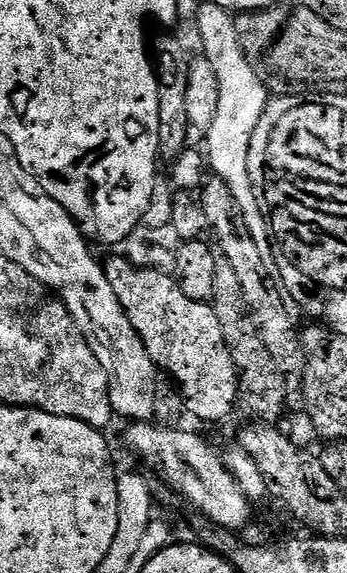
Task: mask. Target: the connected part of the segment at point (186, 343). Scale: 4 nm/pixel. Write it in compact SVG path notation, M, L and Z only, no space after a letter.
M125 255L105 258L104 268L108 283L112 283L112 291L116 291L116 299L120 299L120 307L124 307L132 327L136 327L136 335L140 335L148 355L155 366L170 375L178 385L186 400L187 414L191 418L199 417L202 421L222 421L230 412L233 414L238 404L238 376L234 370L232 355L228 355L224 335L220 332L220 323L216 319L213 304L188 299L188 295L180 291L171 274L136 267Z

